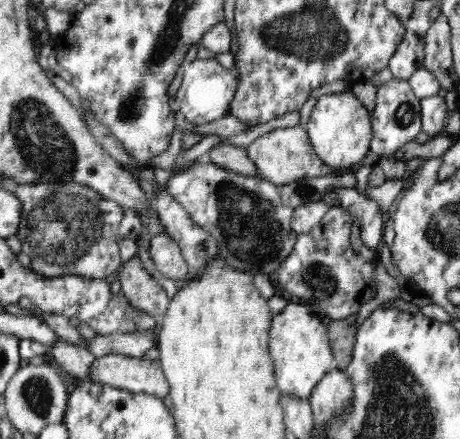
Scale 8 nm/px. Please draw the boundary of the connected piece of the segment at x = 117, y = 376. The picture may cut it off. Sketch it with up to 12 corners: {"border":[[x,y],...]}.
{"border":[[95,358],[85,380],[161,399],[169,384],[157,359]]}

